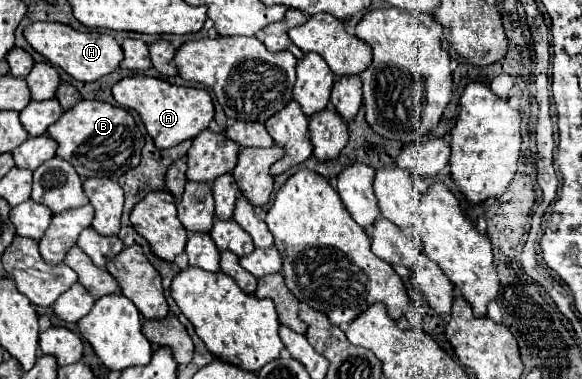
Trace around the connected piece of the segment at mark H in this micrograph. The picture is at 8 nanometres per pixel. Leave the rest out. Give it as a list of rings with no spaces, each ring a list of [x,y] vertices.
[[[33,22],[23,30],[29,46],[43,54],[51,64],[63,68],[71,78],[79,82],[95,82],[111,74],[123,60],[123,50],[111,34],[105,32],[77,32],[59,22]]]

